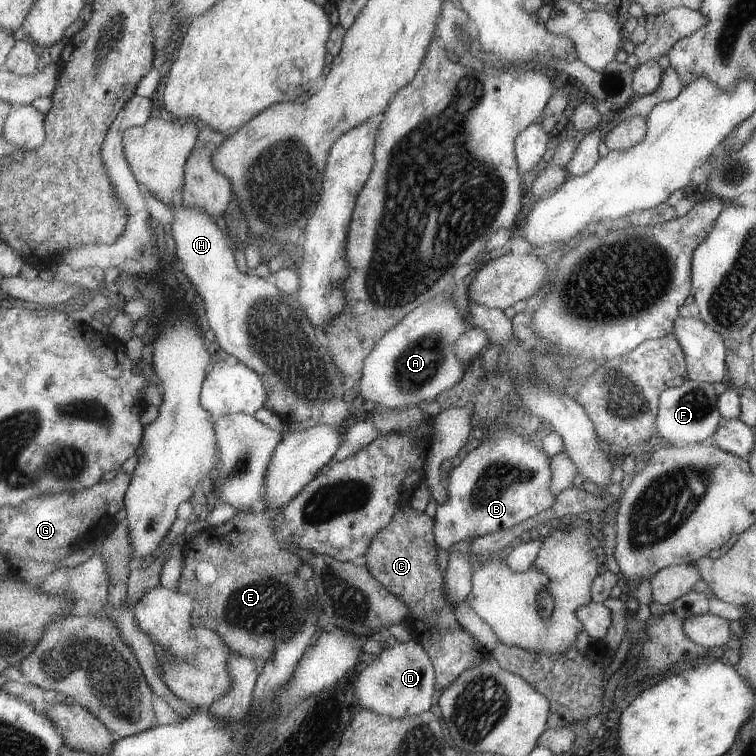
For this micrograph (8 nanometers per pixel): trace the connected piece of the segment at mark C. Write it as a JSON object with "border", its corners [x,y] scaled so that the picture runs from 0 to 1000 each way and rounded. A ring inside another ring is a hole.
{"border":[[[536,668],[497,705],[475,741],[507,778],[541,803],[540,817],[533,821],[540,824],[573,881],[575,913],[586,915],[612,889],[642,873],[647,864],[602,819],[602,803],[585,782],[586,761],[575,746],[577,725],[573,687]]]}

